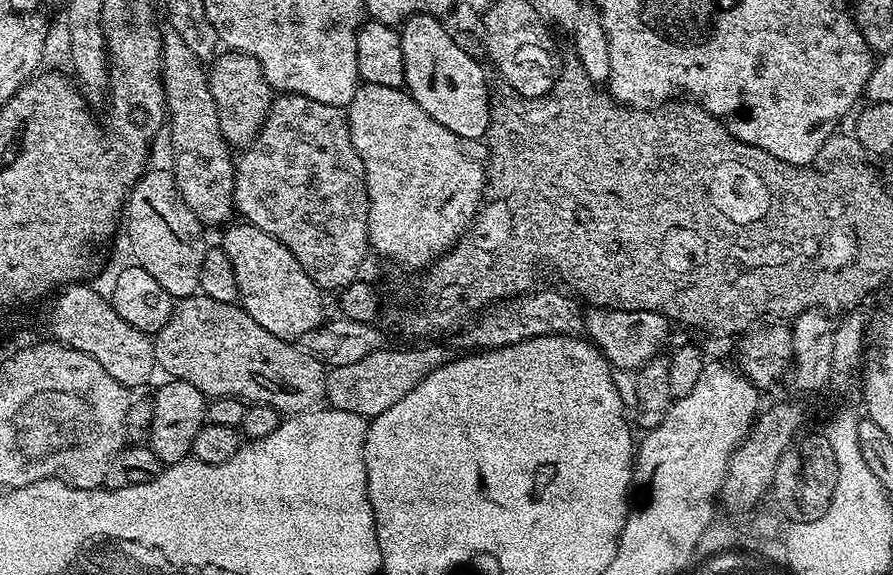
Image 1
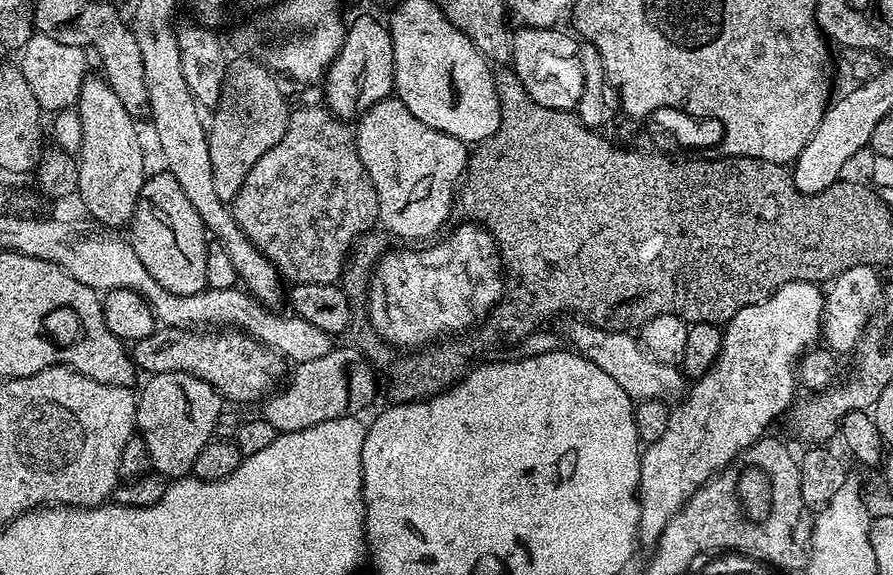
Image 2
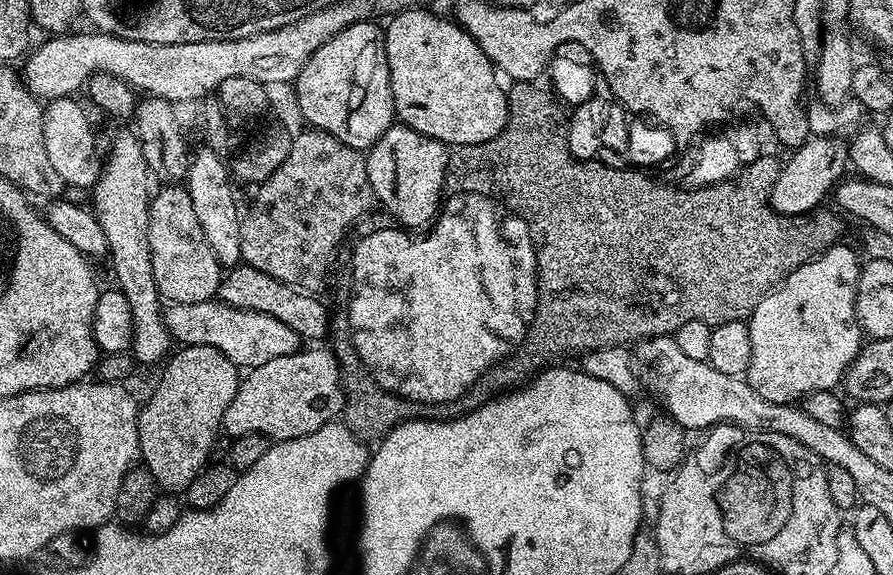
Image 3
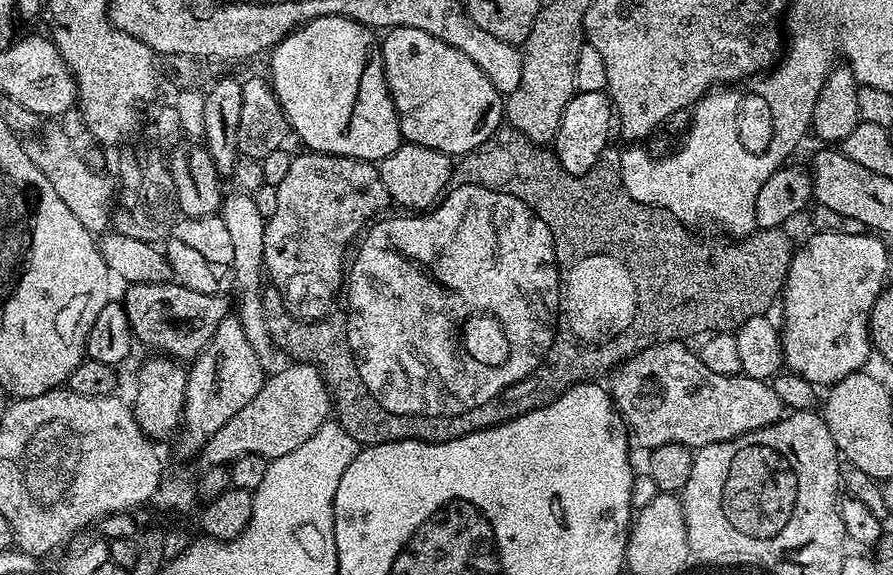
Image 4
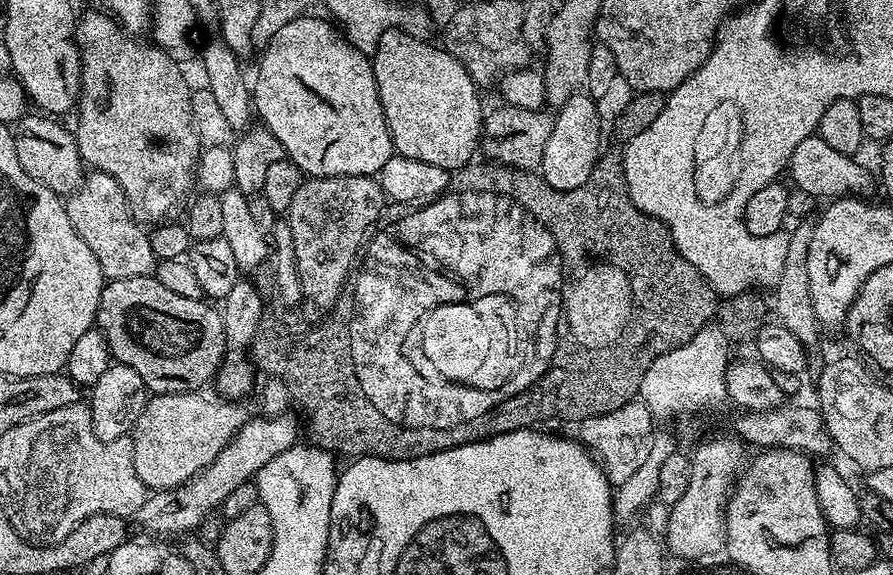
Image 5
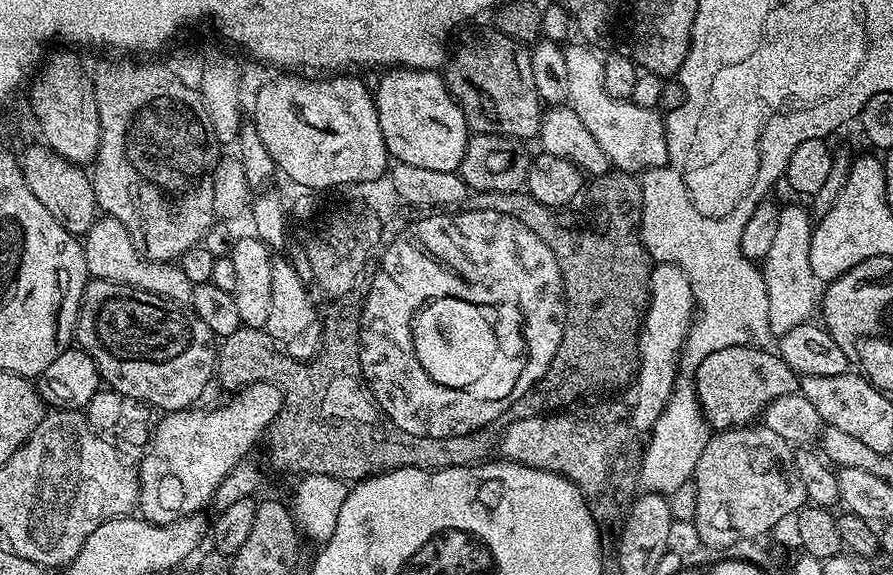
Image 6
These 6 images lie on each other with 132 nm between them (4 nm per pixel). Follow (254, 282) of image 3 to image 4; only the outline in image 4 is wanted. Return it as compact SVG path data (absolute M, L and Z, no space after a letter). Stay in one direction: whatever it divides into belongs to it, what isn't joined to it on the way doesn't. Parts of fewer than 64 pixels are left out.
M179 282L133 284L122 297L132 335L153 353L177 362L191 362L208 345L218 330L218 322L230 314L227 295L202 294Z

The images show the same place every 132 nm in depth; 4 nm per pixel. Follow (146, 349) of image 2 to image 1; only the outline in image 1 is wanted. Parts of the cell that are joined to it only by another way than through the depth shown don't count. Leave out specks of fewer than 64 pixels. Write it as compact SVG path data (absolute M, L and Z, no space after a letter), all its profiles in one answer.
M201 292L181 297L173 305L169 321L155 333L153 344L157 367L164 370L167 377L197 387L205 397L236 397L248 404L274 406L274 410L288 416L310 412L325 403L328 390L326 365L293 341L278 338L270 334L270 330L262 330L239 303L218 302L218 298L210 298Z

